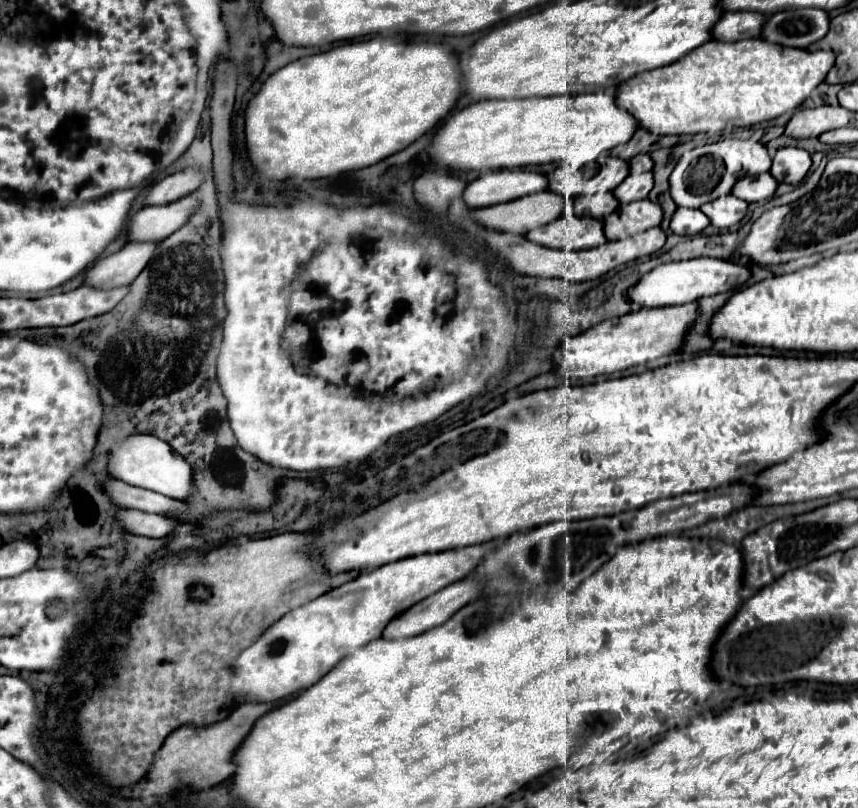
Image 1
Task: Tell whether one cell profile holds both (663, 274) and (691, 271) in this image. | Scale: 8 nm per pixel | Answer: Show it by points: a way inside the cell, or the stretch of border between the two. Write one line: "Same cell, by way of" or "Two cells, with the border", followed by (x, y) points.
Same cell, by way of (677, 275)

